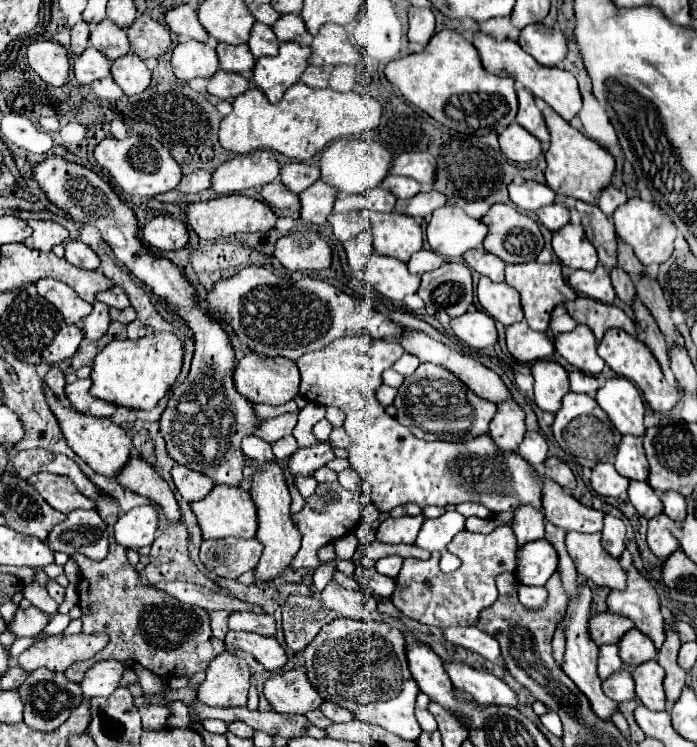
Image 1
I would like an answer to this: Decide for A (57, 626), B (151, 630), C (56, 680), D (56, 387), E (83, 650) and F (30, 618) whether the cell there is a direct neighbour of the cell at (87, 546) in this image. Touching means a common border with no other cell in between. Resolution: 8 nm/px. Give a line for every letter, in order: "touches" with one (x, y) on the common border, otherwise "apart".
A: apart
B: touches (90, 558)
C: apart
D: apart
E: apart
F: apart

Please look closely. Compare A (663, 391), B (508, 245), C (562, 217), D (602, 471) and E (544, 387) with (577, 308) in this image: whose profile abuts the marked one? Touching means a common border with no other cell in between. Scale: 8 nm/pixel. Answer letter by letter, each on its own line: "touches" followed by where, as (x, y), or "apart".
A: touches (618, 328)
B: apart
C: apart
D: apart
E: apart

